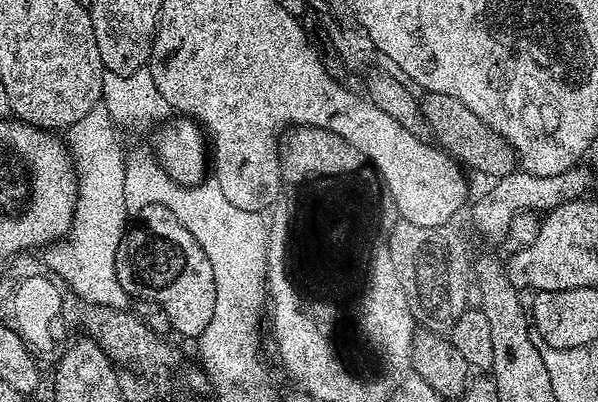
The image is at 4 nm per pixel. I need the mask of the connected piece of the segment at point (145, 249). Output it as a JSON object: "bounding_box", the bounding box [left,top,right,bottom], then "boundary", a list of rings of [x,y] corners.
{"bounding_box":[116,205,214,338],"boundary":[[[146,205],[139,211],[140,217],[137,218],[136,225],[134,220],[131,226],[125,227],[124,237],[120,239],[116,251],[118,282],[129,297],[137,296],[137,301],[149,300],[162,306],[162,310],[166,310],[175,335],[198,338],[206,330],[206,326],[210,326],[210,318],[214,318],[214,270],[211,269],[210,258],[203,252],[202,246],[195,241],[190,230],[182,226],[166,206]]]}

